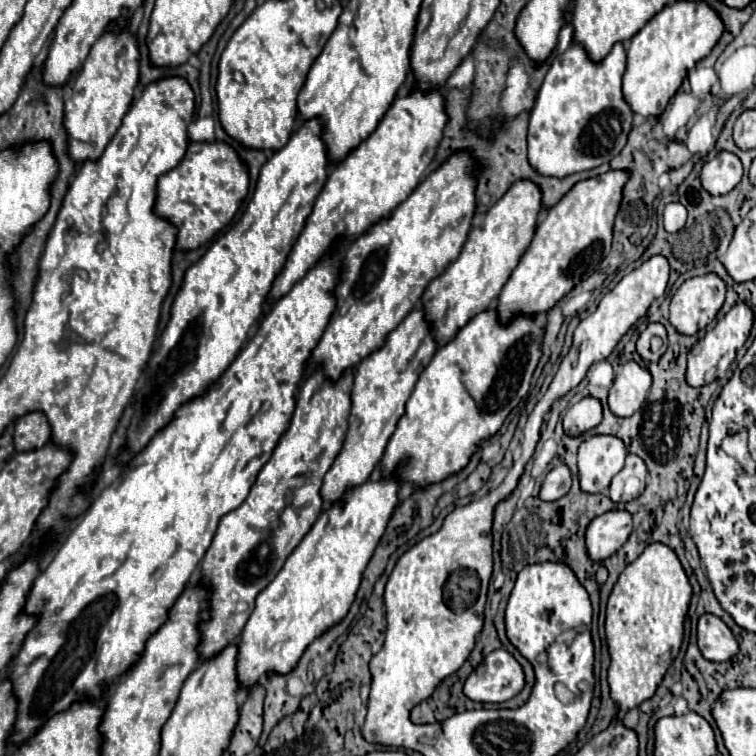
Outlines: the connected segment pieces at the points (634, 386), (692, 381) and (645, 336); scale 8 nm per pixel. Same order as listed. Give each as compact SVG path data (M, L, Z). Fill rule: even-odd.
M635 360L619 366L609 390L609 408L617 416L631 416L641 408L651 388L651 372Z
M739 302L735 304L717 324L713 330L709 330L703 340L699 340L691 352L689 352L689 366L687 366L687 382L689 386L697 388L697 386L705 386L717 378L723 378L725 372L729 370L729 366L735 360L735 352L745 344L745 340L749 338L749 332L753 328L753 318L755 318L755 310L749 302Z
M653 322L649 324L641 334L639 334L639 340L637 340L637 352L641 354L643 360L647 362L655 362L663 356L667 348L667 330L663 324L659 322Z

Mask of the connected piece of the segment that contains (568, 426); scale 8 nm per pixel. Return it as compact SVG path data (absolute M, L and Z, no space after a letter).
M585 396L567 410L563 418L563 428L569 436L581 436L583 432L595 428L601 420L603 420L603 408L599 398Z

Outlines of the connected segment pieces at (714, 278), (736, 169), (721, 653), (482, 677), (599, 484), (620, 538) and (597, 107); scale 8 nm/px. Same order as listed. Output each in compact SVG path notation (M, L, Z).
M703 274L685 280L671 298L671 324L681 334L697 334L715 320L723 306L727 286L717 274Z
M723 150L713 160L703 164L699 178L701 178L703 188L709 194L719 196L733 190L733 186L737 186L741 176L743 176L743 168L741 168L739 156Z
M703 614L697 624L701 654L711 662L727 662L739 652L739 644L725 622L713 614Z
M505 648L493 650L467 678L465 696L475 702L505 702L525 686L521 664Z
M611 434L589 436L579 448L581 490L595 494L609 488L611 478L623 468L627 448L621 438Z
M609 510L597 516L587 528L587 550L593 560L615 554L633 532L633 516L627 510Z
M579 44L557 56L537 92L529 118L529 164L541 176L565 178L615 158L629 136L633 112L621 98L625 48L615 44L601 62L591 62Z

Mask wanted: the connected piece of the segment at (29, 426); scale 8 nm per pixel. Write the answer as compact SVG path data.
M41 412L25 414L15 422L13 440L15 440L17 452L37 450L51 440L51 426Z

